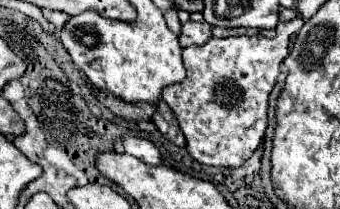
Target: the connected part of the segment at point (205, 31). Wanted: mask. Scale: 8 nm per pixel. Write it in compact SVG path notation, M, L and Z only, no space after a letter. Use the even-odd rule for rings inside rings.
M187 21L181 25L181 35L179 35L179 45L189 47L189 45L203 45L211 37L211 27L201 21Z

